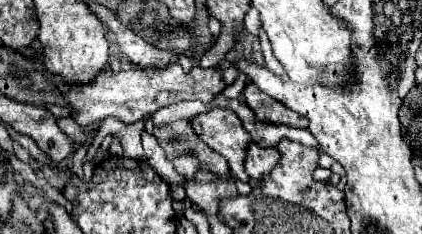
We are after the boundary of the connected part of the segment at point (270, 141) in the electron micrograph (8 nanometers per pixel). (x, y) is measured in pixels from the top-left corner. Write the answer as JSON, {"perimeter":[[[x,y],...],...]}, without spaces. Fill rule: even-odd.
{"perimeter":[[[221,95],[215,99],[215,105],[219,107],[227,107],[231,111],[237,113],[237,117],[241,119],[243,127],[247,129],[247,133],[253,137],[253,141],[259,147],[277,147],[279,141],[283,139],[291,139],[297,141],[305,147],[313,147],[313,149],[321,149],[317,139],[311,135],[309,129],[297,129],[297,127],[287,127],[287,125],[271,125],[271,123],[263,123],[255,119],[255,113],[241,101],[237,99],[223,99]]]}

